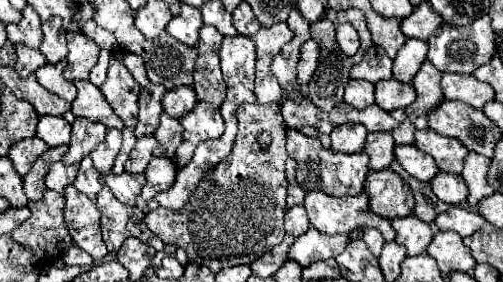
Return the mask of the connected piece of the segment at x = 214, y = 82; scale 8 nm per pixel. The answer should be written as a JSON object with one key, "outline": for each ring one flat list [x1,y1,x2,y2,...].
{"outline":[[203,25,197,43,199,57,195,61,193,89,199,101,211,103,213,107,221,107,227,93,227,85,223,81,221,65,219,65,221,39,223,35,217,29,213,29,213,25]]}

